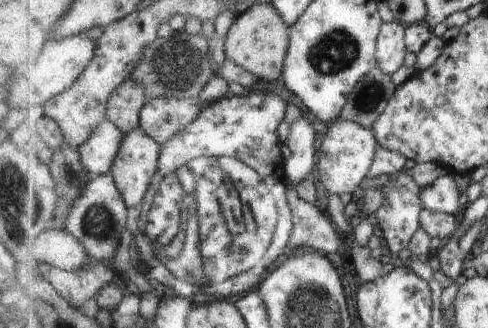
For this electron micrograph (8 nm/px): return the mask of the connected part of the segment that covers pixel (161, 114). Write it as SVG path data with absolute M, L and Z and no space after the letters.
M160 97L147 101L142 111L141 127L161 145L166 146L177 134L197 121L207 103L201 97L179 99Z

